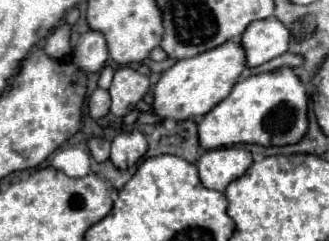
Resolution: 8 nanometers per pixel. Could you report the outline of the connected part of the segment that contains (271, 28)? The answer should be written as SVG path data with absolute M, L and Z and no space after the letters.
M274 17L252 21L242 35L248 67L260 67L262 63L286 53L288 45L290 31Z

